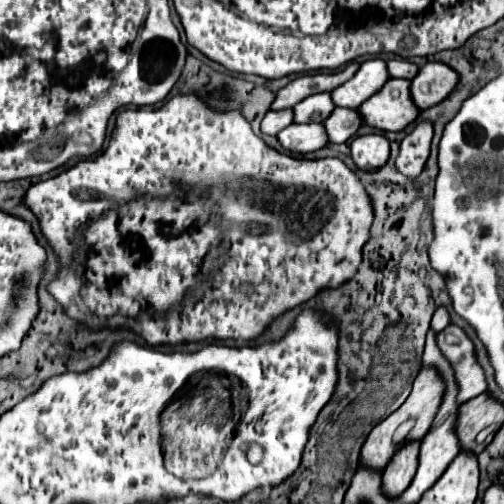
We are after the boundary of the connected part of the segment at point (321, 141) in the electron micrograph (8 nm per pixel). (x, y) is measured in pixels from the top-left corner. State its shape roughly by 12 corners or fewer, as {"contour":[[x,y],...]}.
{"contour":[[290,124],[278,134],[286,150],[314,152],[330,142],[324,124]]}

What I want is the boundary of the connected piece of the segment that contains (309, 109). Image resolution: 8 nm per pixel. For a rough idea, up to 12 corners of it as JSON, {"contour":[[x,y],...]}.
{"contour":[[328,92],[294,106],[294,122],[324,122],[336,106]]}

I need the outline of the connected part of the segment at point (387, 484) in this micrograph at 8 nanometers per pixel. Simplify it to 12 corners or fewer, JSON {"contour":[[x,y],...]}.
{"contour":[[408,440],[382,470],[382,490],[398,496],[418,468],[420,440]]}

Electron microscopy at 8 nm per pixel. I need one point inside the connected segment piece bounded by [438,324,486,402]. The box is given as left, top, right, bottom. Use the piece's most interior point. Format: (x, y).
(457, 347)

